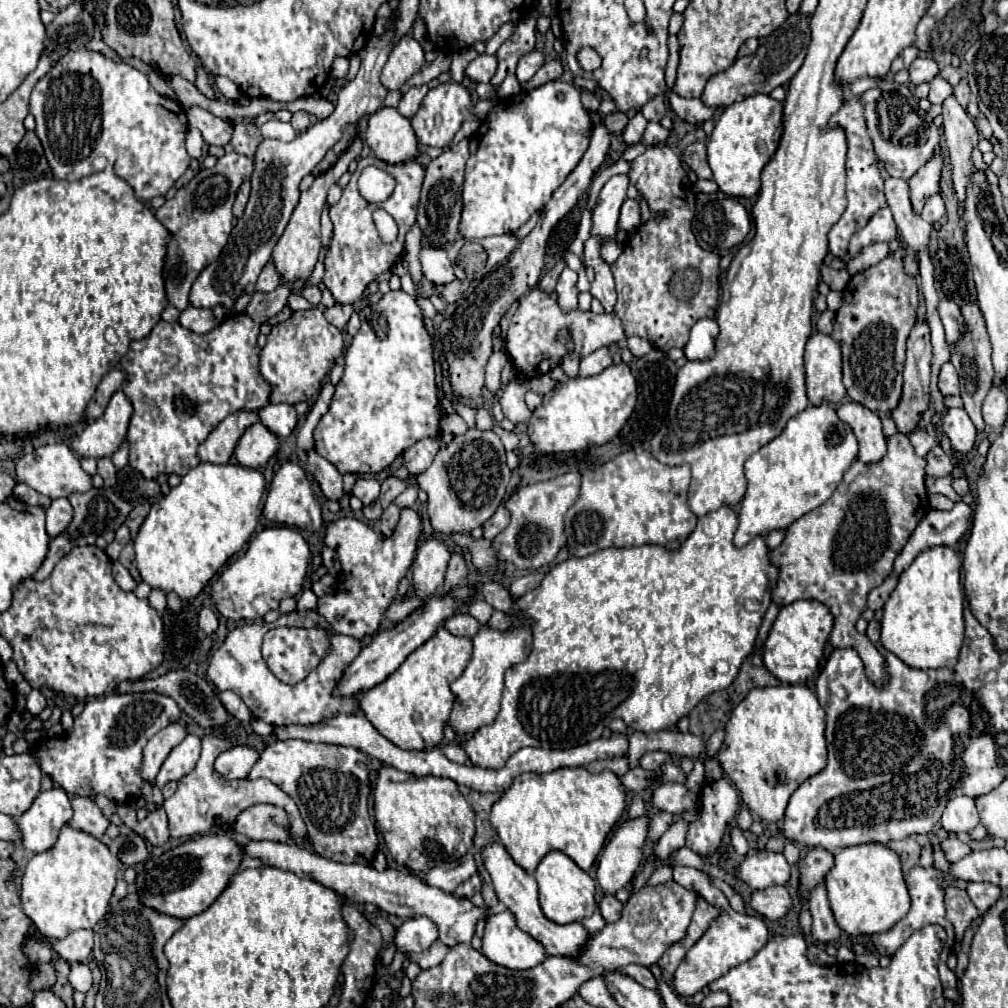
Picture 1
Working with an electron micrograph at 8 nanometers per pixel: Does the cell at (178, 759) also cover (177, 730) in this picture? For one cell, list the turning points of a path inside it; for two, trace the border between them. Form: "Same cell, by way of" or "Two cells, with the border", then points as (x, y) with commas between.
Two cells, with the border (154, 782), (171, 750), (178, 746), (187, 734), (190, 734)

